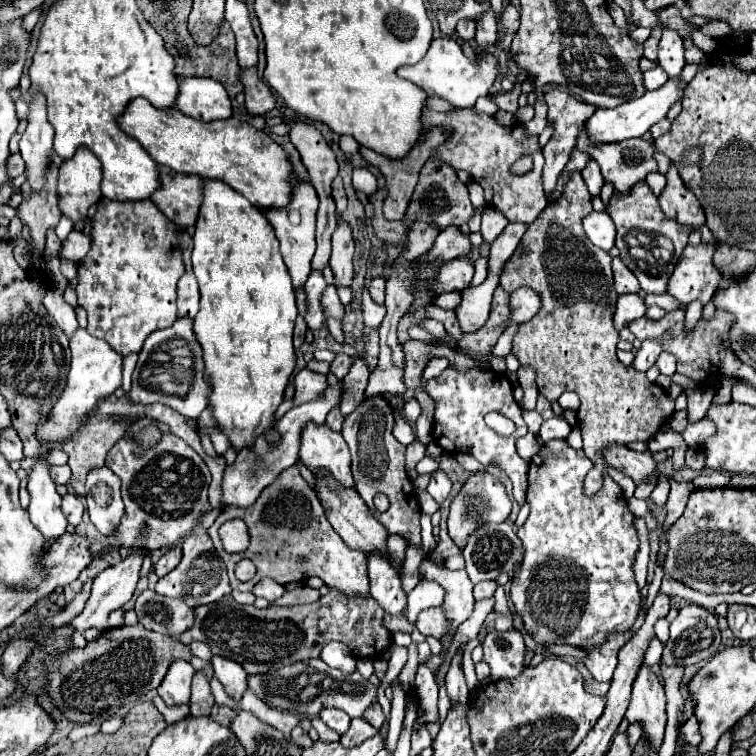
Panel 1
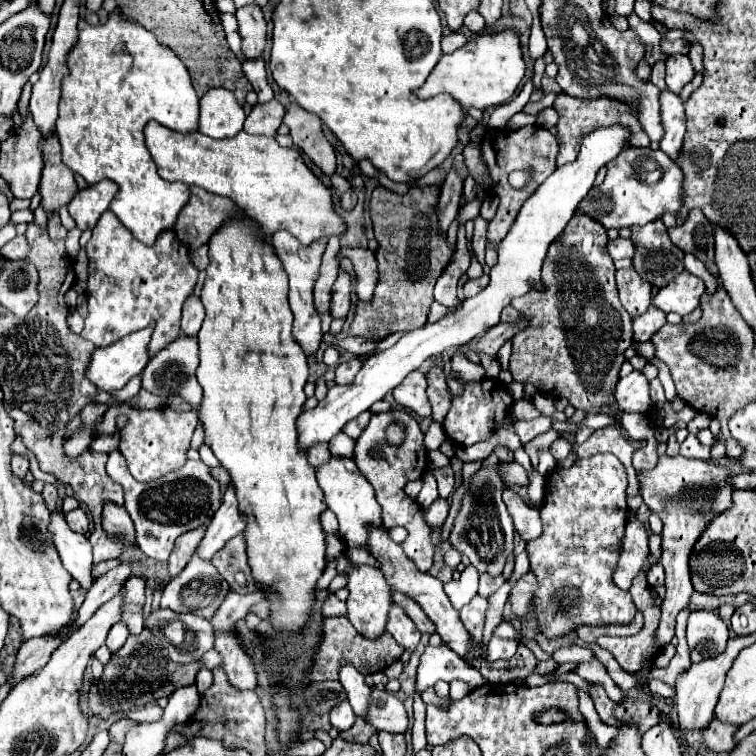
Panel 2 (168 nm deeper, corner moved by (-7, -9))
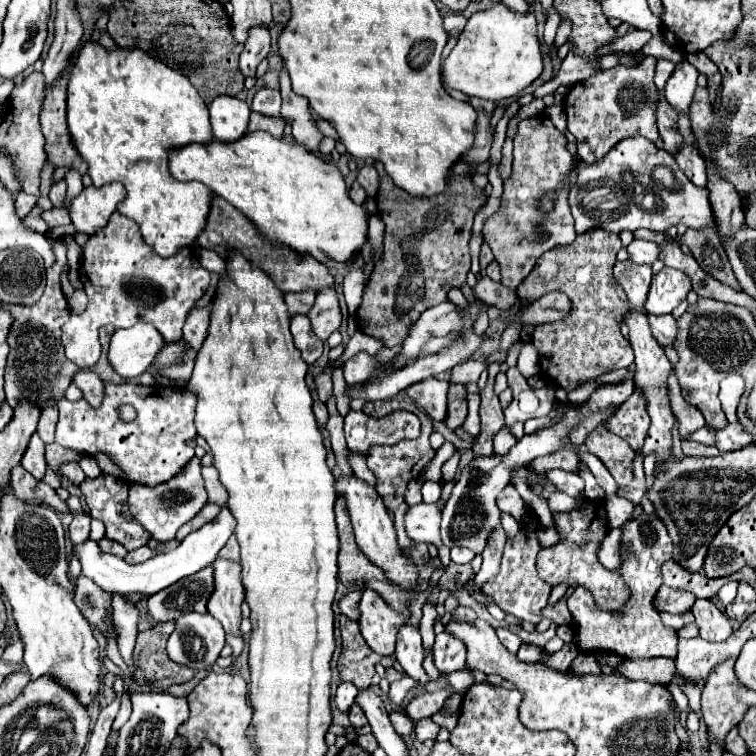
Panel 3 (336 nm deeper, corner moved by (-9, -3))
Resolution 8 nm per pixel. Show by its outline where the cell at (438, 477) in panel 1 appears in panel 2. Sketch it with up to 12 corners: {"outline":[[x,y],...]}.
{"outline":[[439,497],[425,509],[429,529],[443,527],[449,501]]}

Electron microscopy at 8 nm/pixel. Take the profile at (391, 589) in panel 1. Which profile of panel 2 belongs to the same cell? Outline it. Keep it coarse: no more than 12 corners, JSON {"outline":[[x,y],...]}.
{"outline":[[391,605],[387,631],[407,651],[421,639],[415,623],[399,605]]}

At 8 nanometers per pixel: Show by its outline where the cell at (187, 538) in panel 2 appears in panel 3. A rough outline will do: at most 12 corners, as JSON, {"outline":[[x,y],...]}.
{"outline":[[207,503],[189,523],[185,523],[177,541],[209,523],[219,505]]}

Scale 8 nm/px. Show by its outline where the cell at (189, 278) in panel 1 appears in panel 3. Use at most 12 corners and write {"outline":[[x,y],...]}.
{"outline":[[193,307],[183,341],[199,349],[209,327],[209,307]]}

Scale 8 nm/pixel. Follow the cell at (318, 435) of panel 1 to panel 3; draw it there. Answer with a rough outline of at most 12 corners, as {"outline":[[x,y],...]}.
{"outline":[[357,475],[335,479],[357,547],[403,589],[417,565],[397,547],[375,487]]}

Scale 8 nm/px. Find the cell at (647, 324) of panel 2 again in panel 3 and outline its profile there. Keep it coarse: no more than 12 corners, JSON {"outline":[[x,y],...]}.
{"outline":[[649,313],[651,333],[659,345],[671,345],[677,323],[673,315]]}

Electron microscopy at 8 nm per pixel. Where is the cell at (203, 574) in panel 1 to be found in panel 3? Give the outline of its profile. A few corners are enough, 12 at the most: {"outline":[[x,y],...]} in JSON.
{"outline":[[213,567],[151,595],[149,615],[173,621],[177,615],[207,613]]}

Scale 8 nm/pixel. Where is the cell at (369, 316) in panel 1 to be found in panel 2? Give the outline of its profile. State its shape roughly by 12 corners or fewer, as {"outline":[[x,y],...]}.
{"outline":[[341,248],[355,269],[355,294],[369,301],[377,285],[375,255]]}

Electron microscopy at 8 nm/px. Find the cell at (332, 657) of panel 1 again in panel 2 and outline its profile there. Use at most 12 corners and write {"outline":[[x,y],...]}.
{"outline":[[343,665],[339,681],[357,717],[367,717],[371,687],[353,665]]}

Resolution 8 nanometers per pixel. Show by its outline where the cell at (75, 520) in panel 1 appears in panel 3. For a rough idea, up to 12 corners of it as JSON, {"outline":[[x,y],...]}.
{"outline":[[85,513],[73,515],[69,539],[73,543],[89,539],[89,521]]}

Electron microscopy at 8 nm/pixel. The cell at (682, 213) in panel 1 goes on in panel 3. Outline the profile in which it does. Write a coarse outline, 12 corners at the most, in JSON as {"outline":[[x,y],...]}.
{"outline":[[713,227],[687,229],[679,243],[721,283],[739,291]]}

